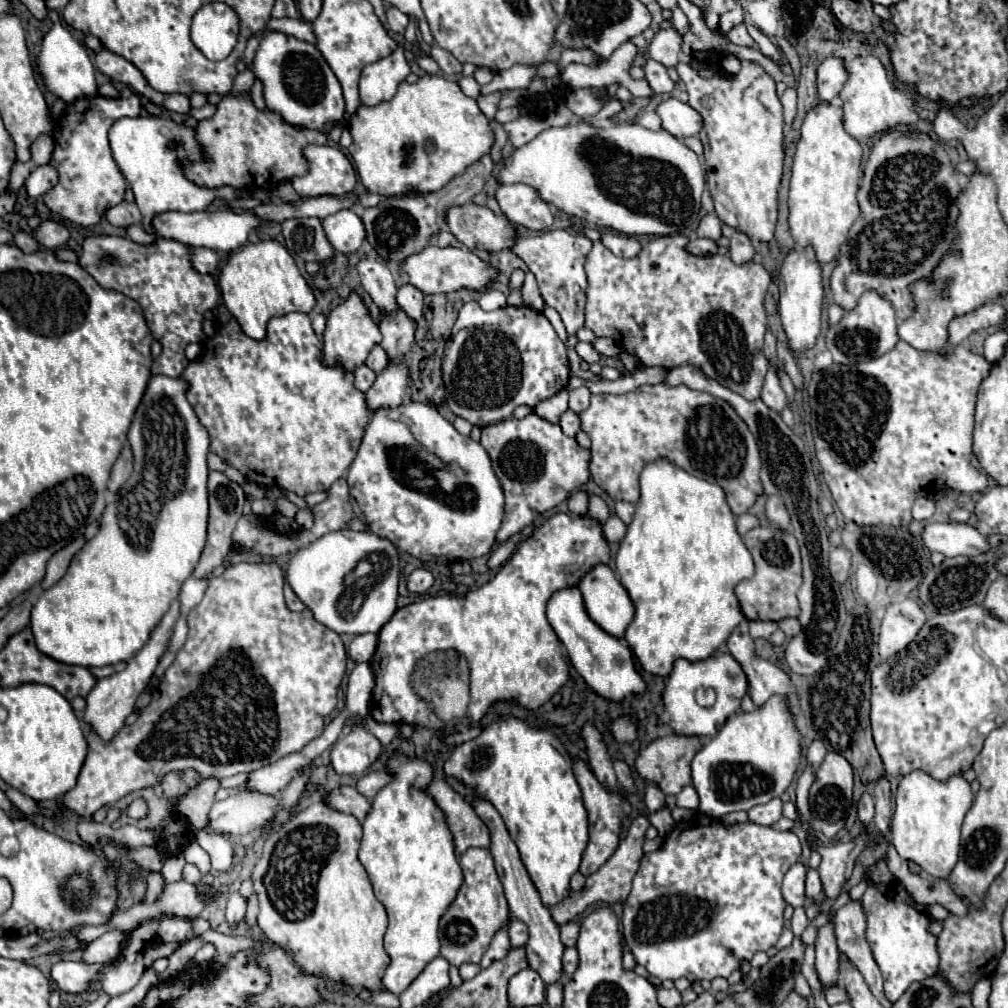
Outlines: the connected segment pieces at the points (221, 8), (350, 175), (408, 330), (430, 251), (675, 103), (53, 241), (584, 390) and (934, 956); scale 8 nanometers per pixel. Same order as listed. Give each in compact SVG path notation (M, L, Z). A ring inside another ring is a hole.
M209 2L195 12L191 38L209 60L226 58L236 46L238 36L239 18L231 6L223 2Z
M309 144L303 148L303 156L309 164L307 174L291 180L299 196L343 196L355 188L355 170L339 148Z
M399 306L391 314L381 314L379 320L379 332L383 336L381 348L387 352L389 360L395 356L405 356L411 350L413 344L413 332L415 332L415 320L409 318Z
M427 246L417 254L407 256L399 264L399 274L407 276L407 282L421 290L423 294L439 294L439 292L453 292L459 288L473 288L483 290L491 280L497 278L497 270L487 266L479 256L475 256L467 248L439 248Z
M677 98L663 100L657 106L657 114L661 118L663 130L671 132L679 140L689 138L689 136L697 136L703 126L701 114Z
M53 220L41 222L41 226L33 232L33 236L35 236L35 240L37 240L39 244L43 244L43 246L49 248L49 250L59 250L59 248L63 248L63 246L67 244L67 240L69 240L67 228L65 228L63 224L53 222Z
M581 386L581 388L575 388L573 392L569 392L569 408L573 412L583 412L589 404L589 398L591 398L591 392L587 386Z
M899 884L897 892L903 896L901 902L891 902L879 888L867 888L863 894L863 908L867 912L867 940L883 974L885 998L889 1002L895 1002L913 982L933 976L939 966L939 954L935 948L937 938L927 932L927 924L931 922L927 906L923 910L923 906L917 904Z

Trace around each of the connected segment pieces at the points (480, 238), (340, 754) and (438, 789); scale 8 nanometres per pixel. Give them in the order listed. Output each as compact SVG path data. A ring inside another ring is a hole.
M463 204L447 210L447 226L451 234L467 248L487 252L507 250L515 240L515 230L505 216L495 216L487 206Z
M355 726L331 748L331 766L337 774L361 776L377 760L381 750L381 742L365 726Z
M435 778L427 790L447 816L455 838L457 856L461 856L471 846L489 848L487 826L479 820L479 816L475 816L475 812L471 812L471 804L467 804L467 800L463 800L457 792L451 792L451 788L447 788L447 784L443 784L439 778Z

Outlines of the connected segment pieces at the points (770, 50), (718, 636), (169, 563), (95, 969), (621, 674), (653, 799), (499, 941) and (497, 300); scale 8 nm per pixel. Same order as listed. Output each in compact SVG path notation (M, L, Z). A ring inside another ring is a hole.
M745 22L745 26L747 26L747 32L749 32L749 36L757 42L757 46L759 46L759 50L765 54L765 56L771 56L771 58L775 58L775 60L781 60L781 54L779 54L779 50L775 48L775 44L761 32L761 30L757 30L753 24L749 24L749 22Z
M657 458L657 460L653 460L651 464L647 464L647 466L643 468L639 486L641 486L641 498L639 498L639 502L635 504L633 520L631 520L631 524L627 526L627 534L625 534L623 542L621 542L619 552L617 552L617 558L615 558L621 584L625 586L625 590L629 592L629 596L631 596L631 600L633 600L633 604L635 604L635 618L633 618L633 622L629 624L627 632L625 632L625 640L629 642L633 654L639 658L643 670L647 670L647 672L651 672L651 674L657 674L657 676L669 676L675 658L683 656L683 658L693 660L693 662L695 662L695 660L705 660L705 658L709 658L709 656L717 650L717 646L721 646L721 644L731 636L733 628L739 626L739 624L745 620L745 616L743 616L743 612L741 612L741 606L739 606L739 600L737 600L737 596L735 596L733 590L735 590L735 586L737 586L741 580L753 576L753 558L751 558L749 550L745 548L745 544L743 544L743 540L741 540L741 536L739 536L739 532L737 532L737 528L735 528L735 516L733 516L733 512L731 512L731 508L729 508L729 504L727 504L725 492L723 492L723 488L721 488L719 484L711 484L711 482L707 482L707 480L701 480L701 478L697 478L697 476L685 472L685 470L679 468L677 464L671 464L667 458Z
M151 374L147 390L141 398L141 404L135 410L135 418L131 422L129 428L129 444L135 456L135 470L129 478L129 482L119 490L115 502L107 504L103 518L101 518L101 530L97 532L95 538L91 538L85 548L73 558L67 574L53 584L51 588L47 588L41 598L37 600L37 604L31 610L31 630L33 630L33 638L37 644L37 650L43 652L45 656L63 662L63 664L71 664L71 666L85 666L85 668L93 668L93 666L107 666L107 664L117 664L123 660L129 660L131 656L135 656L139 652L139 648L143 648L143 644L149 640L151 630L159 624L163 612L167 612L171 600L175 600L179 596L179 588L181 584L191 576L203 544L205 544L205 536L207 536L207 454L209 454L209 434L207 430L199 424L191 404L187 402L187 390L189 384L181 378L169 378L163 374Z
M57 962L51 968L51 978L63 992L81 994L91 982L97 982L101 968L107 964L85 964L85 962Z
M565 588L565 590L555 592L555 596L547 604L547 618L553 626L553 630L557 632L559 640L567 648L571 664L581 674L581 678L585 680L589 690L593 690L595 694L599 694L611 702L623 702L631 696L639 696L645 692L647 684L641 678L641 674L635 670L635 662L629 652L629 646L627 644L623 646L621 640L603 632L589 618L589 614L585 612L585 606L583 606L581 592L577 588ZM617 658L623 658L623 664L617 664L615 662Z
M647 784L647 792L645 792L645 806L649 810L649 814L655 814L657 810L661 810L665 806L665 794L659 792L659 788L655 788L655 784Z
M509 922L503 924L503 926L497 930L497 934L495 934L491 946L487 948L487 952L483 954L483 958L481 958L481 962L479 962L481 968L489 968L495 960L501 960L501 958L507 956L507 952L511 950L511 942L509 942L507 928L509 928Z
M487 288L487 290L481 292L479 306L481 306L483 310L495 310L495 308L507 306L507 302L505 302L503 292L499 292L499 290L495 290L495 288Z

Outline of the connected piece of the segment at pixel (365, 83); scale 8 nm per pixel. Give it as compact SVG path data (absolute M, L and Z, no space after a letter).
M398 48L387 58L377 60L363 68L359 80L361 104L375 106L383 100L391 100L399 82L403 82L411 74L411 68L404 56L404 48Z

